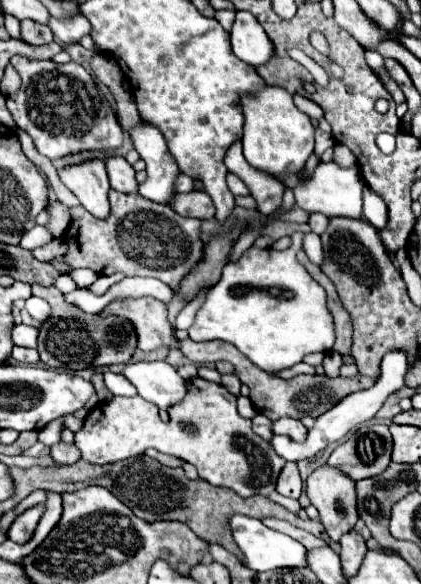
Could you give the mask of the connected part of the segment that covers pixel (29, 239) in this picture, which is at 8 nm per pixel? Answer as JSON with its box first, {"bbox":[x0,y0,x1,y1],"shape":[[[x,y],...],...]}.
{"bbox":[19,226,53,250],"shape":[[[33,226],[31,230],[23,232],[19,246],[25,248],[25,250],[35,250],[37,246],[47,244],[49,240],[53,240],[53,236],[49,234],[49,230],[45,226]]]}

